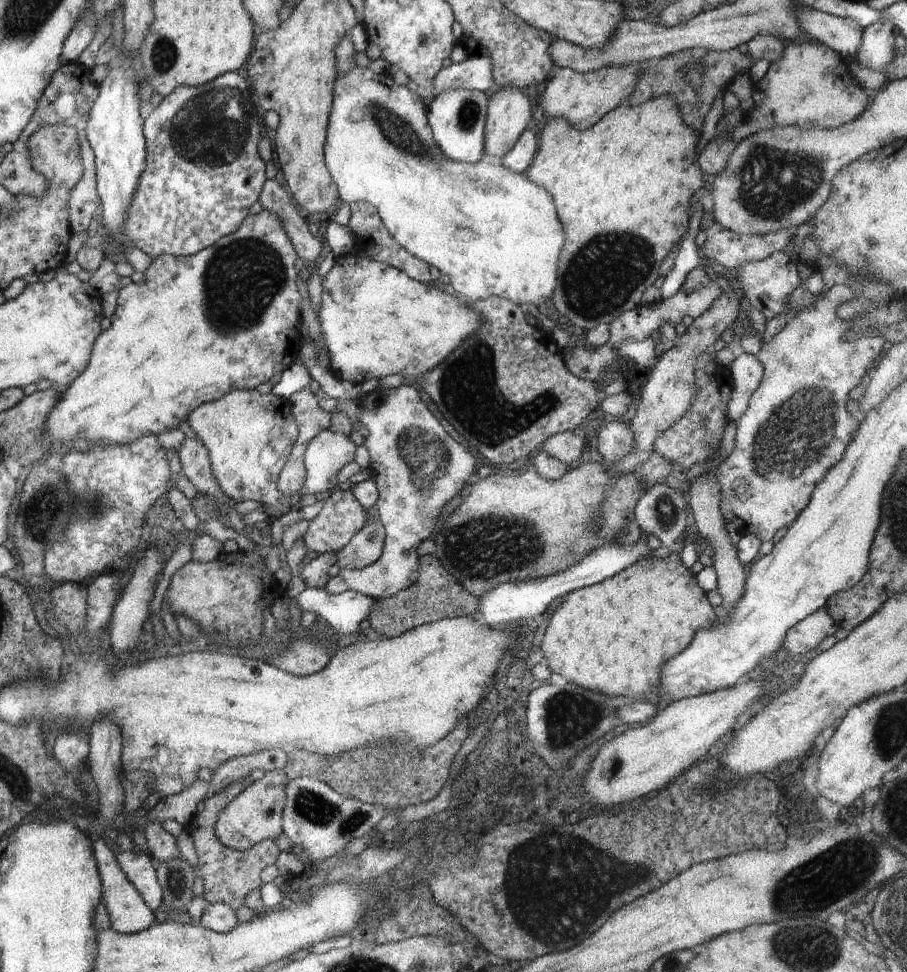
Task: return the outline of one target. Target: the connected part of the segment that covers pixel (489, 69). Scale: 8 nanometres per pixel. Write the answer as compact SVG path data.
M484 55L468 56L461 63L442 68L434 79L434 98L447 88L478 89L486 92L493 83L493 64Z

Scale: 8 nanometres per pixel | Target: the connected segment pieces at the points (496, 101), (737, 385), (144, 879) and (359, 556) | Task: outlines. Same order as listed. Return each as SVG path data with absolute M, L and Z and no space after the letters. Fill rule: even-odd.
M511 85L489 98L483 132L488 156L503 159L522 132L532 127L530 100L524 96L525 90Z
M743 353L732 361L730 369L728 369L732 379L732 390L730 391L729 401L727 404L727 416L729 421L737 421L746 412L749 405L750 397L753 392L760 386L764 369L762 363L754 356Z
M134 851L115 854L116 864L123 870L130 884L144 899L151 911L156 911L163 903L163 890L155 871L156 862L153 858Z
M380 520L363 526L337 555L338 565L349 569L361 569L382 556L385 528Z

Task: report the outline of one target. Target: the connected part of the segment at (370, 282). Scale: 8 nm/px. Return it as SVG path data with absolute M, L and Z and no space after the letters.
M360 253L336 259L334 267L323 279L322 303L318 312L320 312L321 334L326 342L331 368L335 369L337 378L350 381L355 385L362 385L363 382L370 380L370 378L381 379L384 376L390 376L390 374L402 374L407 382L418 383L422 376L436 368L436 365L443 360L446 360L446 357L450 356L450 353L453 353L464 339L476 333L481 326L481 316L476 311L471 311L471 308L466 303L463 303L461 299L451 295L448 291L440 290L437 286L431 284L415 281L405 272L382 261L361 257Z

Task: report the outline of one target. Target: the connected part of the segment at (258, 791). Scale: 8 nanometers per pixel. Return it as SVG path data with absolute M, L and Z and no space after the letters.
M274 769L266 771L259 781L245 786L244 790L220 811L214 827L216 838L235 851L248 850L263 840L275 840L283 832L281 824L285 803L284 789L289 780L283 770Z

